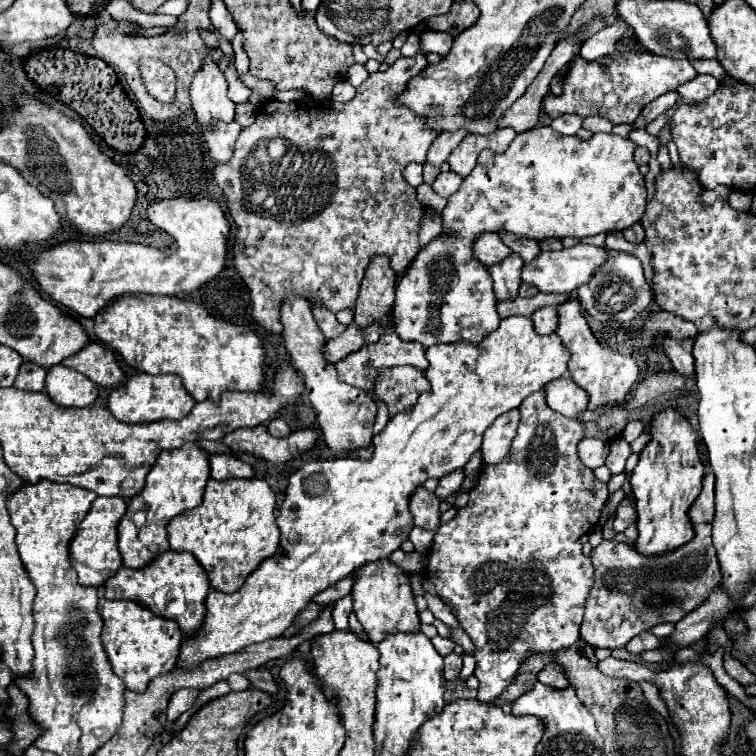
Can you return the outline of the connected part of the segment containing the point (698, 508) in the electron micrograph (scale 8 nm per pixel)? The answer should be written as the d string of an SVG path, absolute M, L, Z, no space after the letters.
M712 472L704 476L702 492L694 500L694 504L690 506L688 516L690 516L692 524L712 522L712 518L714 518L714 478L712 478Z

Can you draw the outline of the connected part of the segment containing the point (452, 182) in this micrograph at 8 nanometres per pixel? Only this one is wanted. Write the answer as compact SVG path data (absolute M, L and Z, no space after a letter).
M440 172L438 178L434 180L432 188L434 188L434 192L438 196L448 198L450 194L454 194L460 188L460 184L462 184L462 178L458 174L454 174L454 172Z

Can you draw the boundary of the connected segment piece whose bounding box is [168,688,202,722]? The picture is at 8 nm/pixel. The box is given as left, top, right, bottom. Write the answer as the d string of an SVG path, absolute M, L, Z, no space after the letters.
M186 688L186 690L178 690L176 694L172 694L170 704L168 704L168 720L174 722L180 714L184 714L186 710L190 710L190 708L196 704L200 692L202 692L202 690Z

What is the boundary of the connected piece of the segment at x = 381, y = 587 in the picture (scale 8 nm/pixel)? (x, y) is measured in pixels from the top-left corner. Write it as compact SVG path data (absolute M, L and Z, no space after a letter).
M390 560L368 562L354 572L354 586L352 586L352 606L354 614L360 620L362 628L366 630L370 642L378 644L386 632L410 632L420 630L418 610L412 594L412 586L408 574L400 570Z

